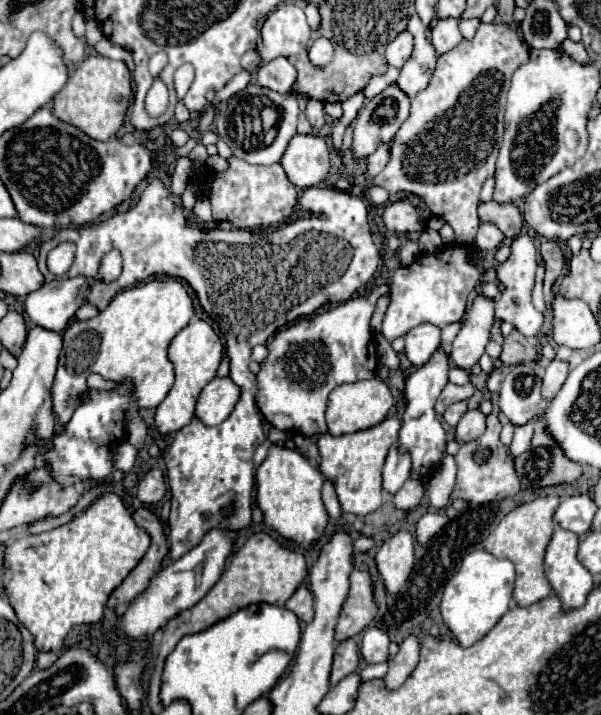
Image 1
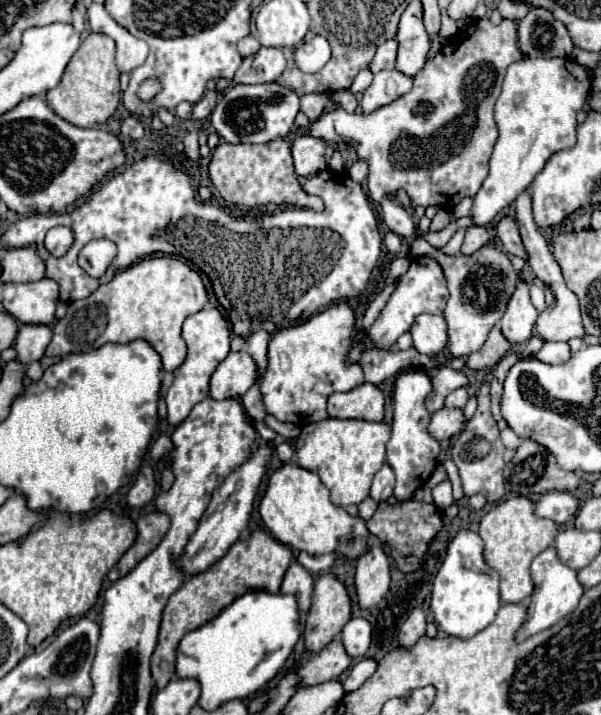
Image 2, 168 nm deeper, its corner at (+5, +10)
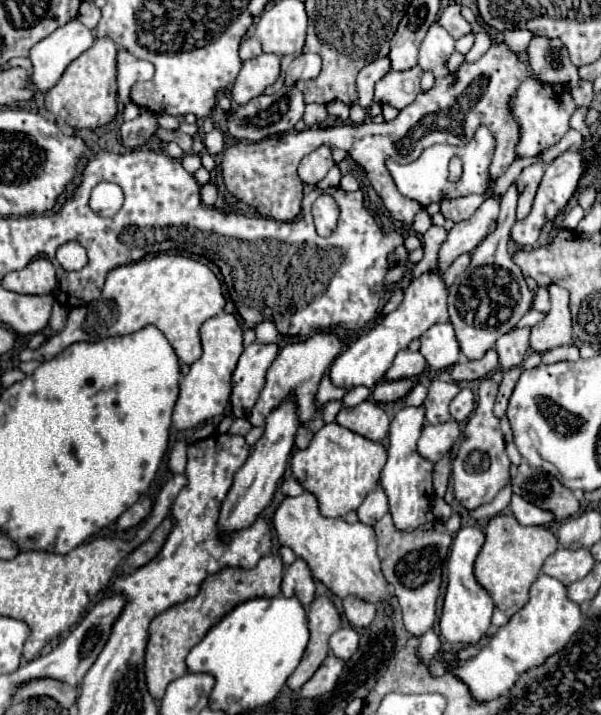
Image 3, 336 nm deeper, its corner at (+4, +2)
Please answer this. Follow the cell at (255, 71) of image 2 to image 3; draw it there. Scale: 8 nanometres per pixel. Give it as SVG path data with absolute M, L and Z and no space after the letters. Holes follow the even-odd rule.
M259 54L243 62L243 68L233 84L231 96L235 104L245 104L251 98L265 92L279 78L279 56L277 54Z

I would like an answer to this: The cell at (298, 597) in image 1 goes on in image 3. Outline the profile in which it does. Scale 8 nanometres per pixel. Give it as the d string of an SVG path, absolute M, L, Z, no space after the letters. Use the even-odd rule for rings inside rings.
M297 558L291 566L285 568L281 592L287 598L295 596L305 608L309 608L309 604L315 596L315 582L313 582L313 576L311 576L307 564L301 558Z

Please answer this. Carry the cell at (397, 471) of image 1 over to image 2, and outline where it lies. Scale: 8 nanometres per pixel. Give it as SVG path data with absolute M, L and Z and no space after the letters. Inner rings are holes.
M384 464L376 476L374 476L374 482L372 482L372 488L370 488L370 498L374 498L376 502L384 502L392 496L392 470L388 470L388 464Z

